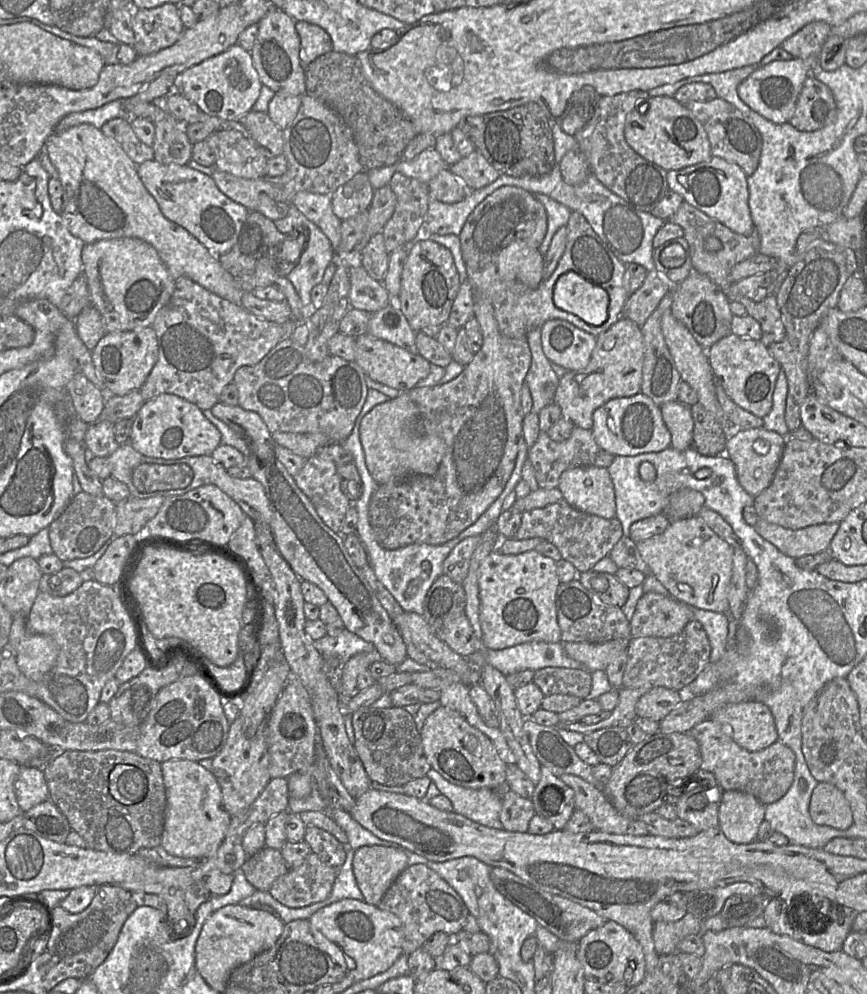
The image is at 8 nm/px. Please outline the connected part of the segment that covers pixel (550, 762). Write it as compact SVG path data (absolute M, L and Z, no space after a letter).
M526 717L523 729L542 766L546 766L558 777L564 774L575 775L604 790L603 785L593 774L594 766L580 759L574 747L570 746L559 734L557 727L543 726L531 717Z

